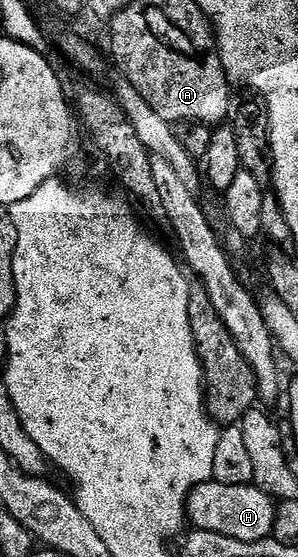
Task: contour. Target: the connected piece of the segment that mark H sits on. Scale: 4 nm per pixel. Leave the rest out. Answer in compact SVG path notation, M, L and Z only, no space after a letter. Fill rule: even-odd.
M208 481L195 486L186 498L186 517L196 530L220 532L220 536L232 536L232 540L264 540L274 532L275 499L265 494L260 487L233 486Z

